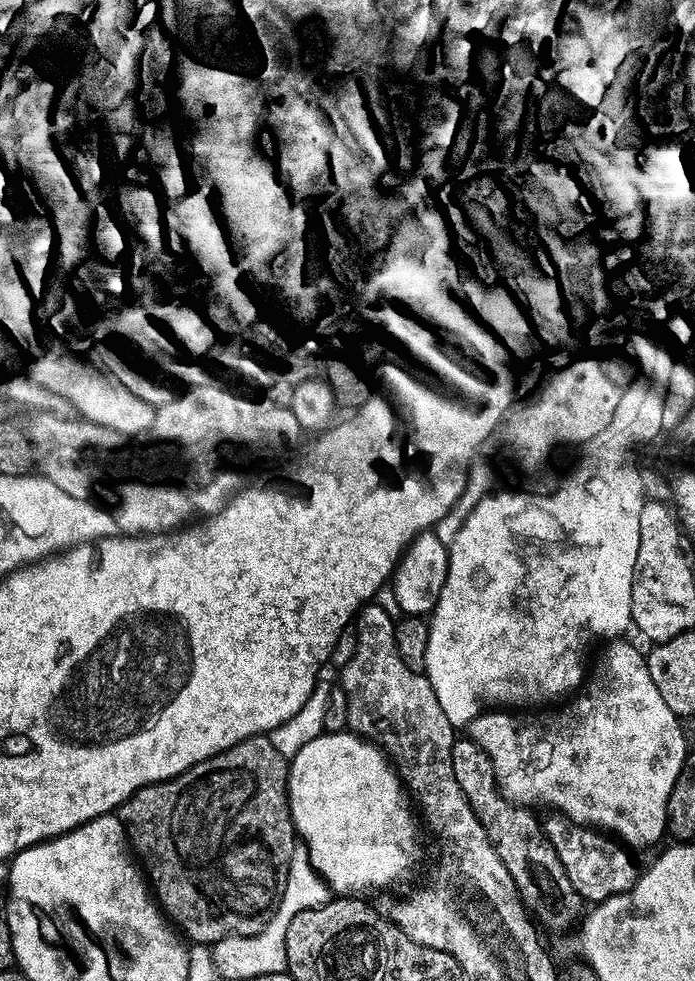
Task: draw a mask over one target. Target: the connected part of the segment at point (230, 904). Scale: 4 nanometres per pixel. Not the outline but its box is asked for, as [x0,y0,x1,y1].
[122,734,297,942]

